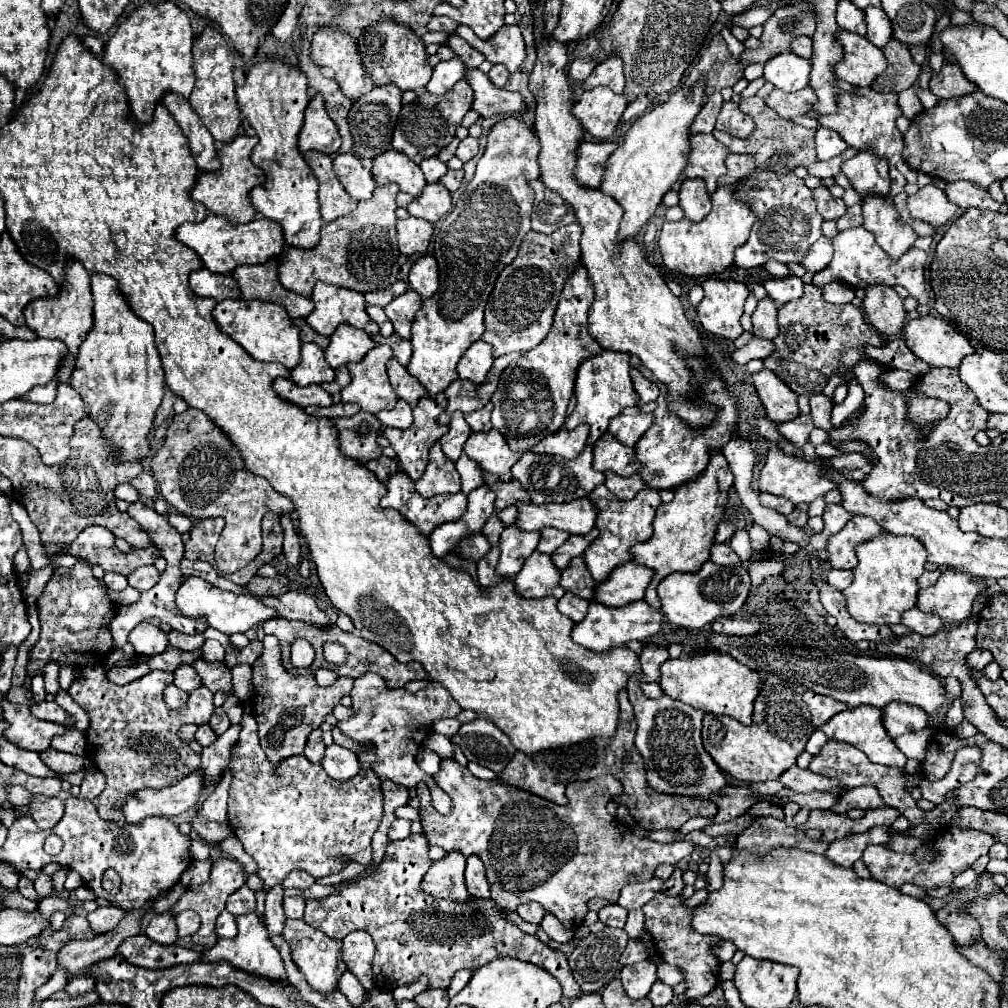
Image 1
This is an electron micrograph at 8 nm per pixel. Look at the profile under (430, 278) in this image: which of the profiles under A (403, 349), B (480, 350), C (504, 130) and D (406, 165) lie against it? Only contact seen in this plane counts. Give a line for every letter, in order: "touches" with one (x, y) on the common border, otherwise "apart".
A: apart
B: apart
C: touches (438, 278)
D: apart

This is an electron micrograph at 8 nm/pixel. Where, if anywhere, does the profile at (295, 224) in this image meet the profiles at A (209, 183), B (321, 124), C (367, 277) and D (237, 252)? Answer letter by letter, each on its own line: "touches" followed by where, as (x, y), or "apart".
A: touches (262, 171)
B: touches (301, 127)
C: touches (311, 247)
D: touches (279, 224)

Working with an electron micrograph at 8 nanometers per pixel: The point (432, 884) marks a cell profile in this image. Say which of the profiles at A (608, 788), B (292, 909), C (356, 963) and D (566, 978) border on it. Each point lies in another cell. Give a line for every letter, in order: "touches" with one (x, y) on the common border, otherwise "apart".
A: touches (457, 852)
B: apart
C: apart
D: touches (438, 897)

